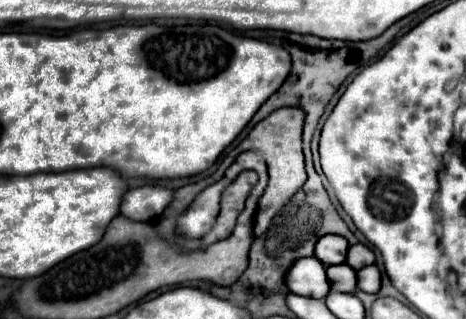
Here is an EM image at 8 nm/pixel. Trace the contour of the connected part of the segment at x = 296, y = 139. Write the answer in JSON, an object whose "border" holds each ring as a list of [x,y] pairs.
{"border":[[[282,108],[272,112],[268,118],[258,122],[250,130],[250,150],[264,154],[268,164],[268,186],[258,200],[258,210],[254,216],[254,236],[262,236],[272,220],[272,216],[292,198],[292,194],[306,182],[304,156],[302,156],[302,124],[304,112],[298,108]]]}

